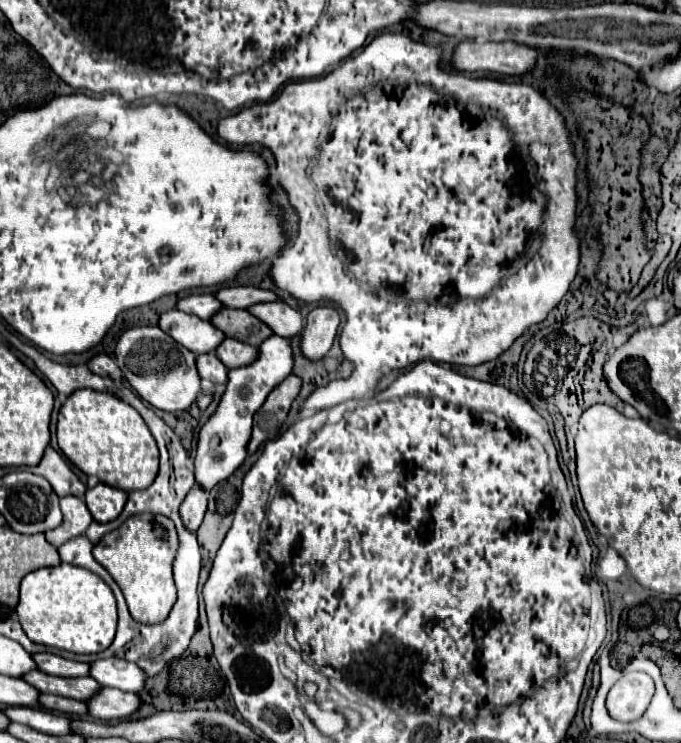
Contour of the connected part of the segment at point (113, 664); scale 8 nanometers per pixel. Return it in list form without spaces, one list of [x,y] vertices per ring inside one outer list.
[[[110,657],[90,663],[90,677],[102,687],[116,687],[120,691],[138,693],[144,687],[144,671],[124,659]]]

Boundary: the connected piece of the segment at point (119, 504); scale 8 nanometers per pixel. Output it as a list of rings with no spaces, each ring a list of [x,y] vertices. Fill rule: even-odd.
[[[98,483],[96,487],[86,491],[86,505],[92,517],[100,523],[116,519],[124,509],[124,503],[126,503],[126,493],[104,483]]]

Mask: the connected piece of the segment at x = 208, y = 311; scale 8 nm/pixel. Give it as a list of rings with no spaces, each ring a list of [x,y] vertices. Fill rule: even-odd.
[[[188,295],[176,303],[176,309],[184,313],[192,313],[200,319],[210,319],[220,307],[222,305],[220,301],[216,301],[214,295]]]

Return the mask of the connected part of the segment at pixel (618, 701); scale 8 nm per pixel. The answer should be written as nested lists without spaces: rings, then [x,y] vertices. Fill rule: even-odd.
[[[626,673],[608,693],[606,709],[618,721],[636,721],[642,717],[654,695],[654,681],[646,673]]]

